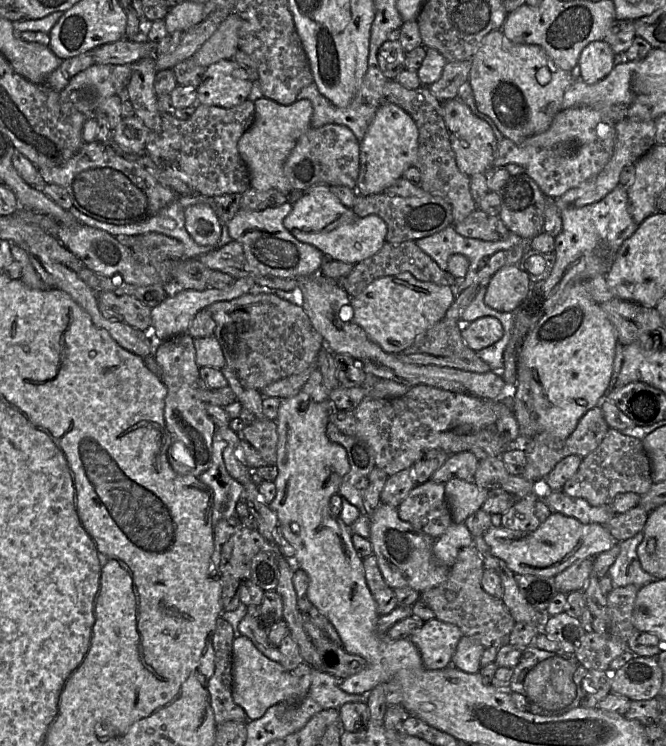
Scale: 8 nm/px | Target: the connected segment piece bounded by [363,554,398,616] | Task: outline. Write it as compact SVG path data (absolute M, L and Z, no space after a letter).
M374 554L363 558L363 569L367 585L376 601L379 616L390 613L398 606L397 598L394 589L384 581Z

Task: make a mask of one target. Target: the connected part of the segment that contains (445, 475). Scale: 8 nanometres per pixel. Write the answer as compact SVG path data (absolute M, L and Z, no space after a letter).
M470 451L451 454L445 463L433 473L431 480L444 484L454 478L474 481L479 461Z

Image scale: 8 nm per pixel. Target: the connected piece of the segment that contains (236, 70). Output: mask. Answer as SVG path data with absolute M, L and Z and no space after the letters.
M221 60L205 69L197 91L197 103L225 109L248 99L253 82L234 60Z

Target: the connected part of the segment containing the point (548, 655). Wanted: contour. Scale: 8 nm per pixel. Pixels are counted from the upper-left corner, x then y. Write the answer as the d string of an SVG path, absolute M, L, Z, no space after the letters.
M529 645L522 650L521 659L513 668L509 689L524 696L533 714L562 715L580 706L581 682L586 671L573 654L541 650Z

